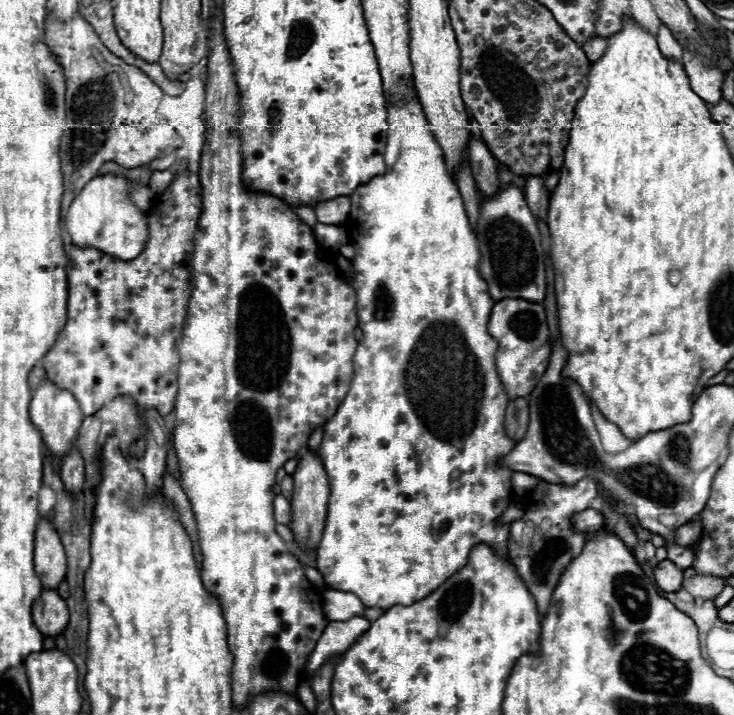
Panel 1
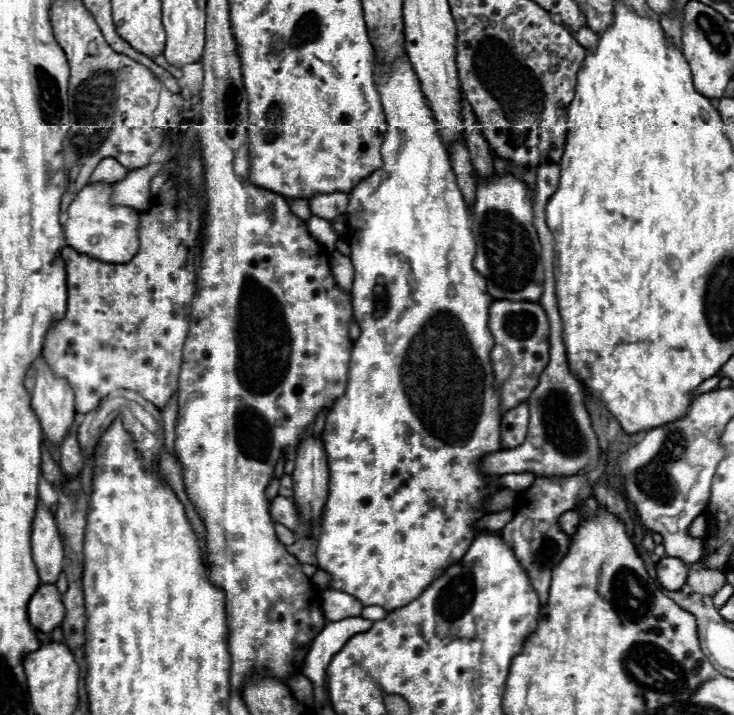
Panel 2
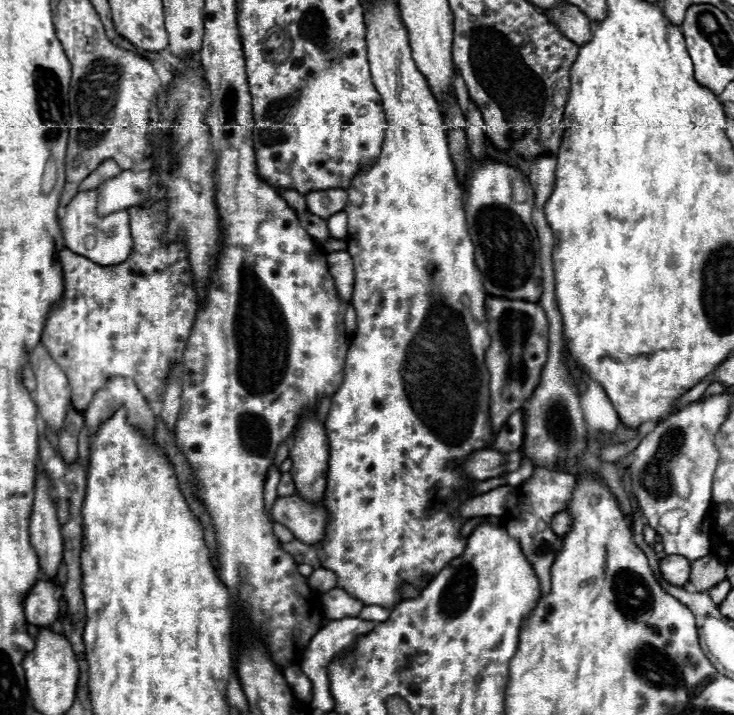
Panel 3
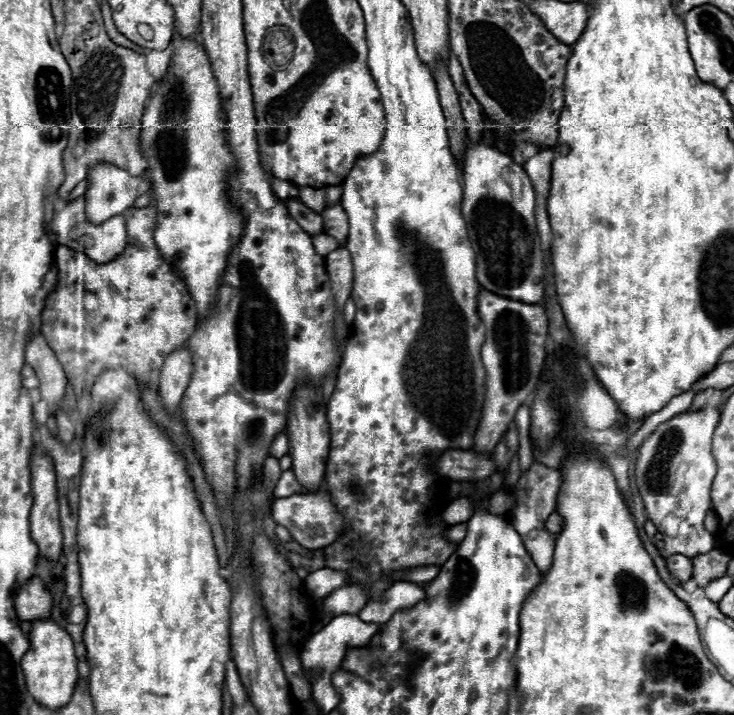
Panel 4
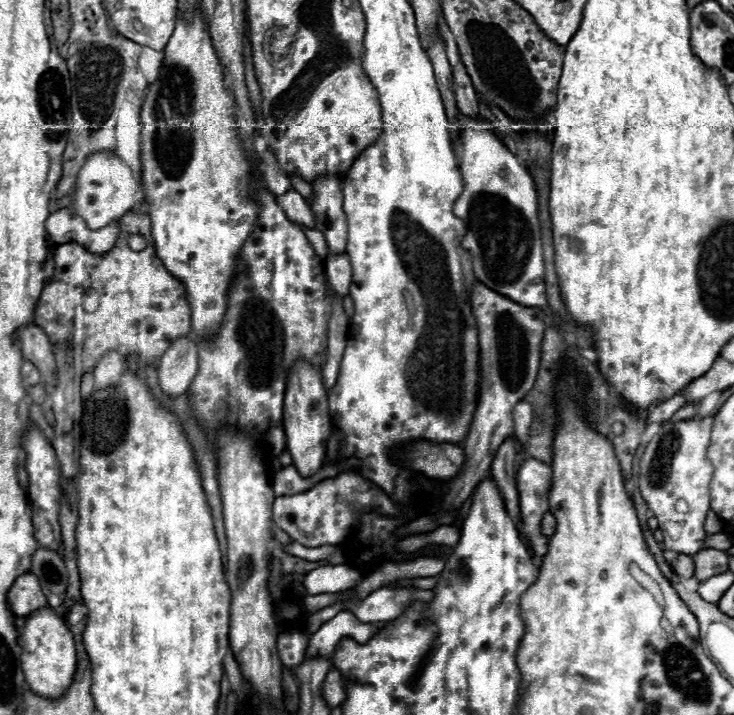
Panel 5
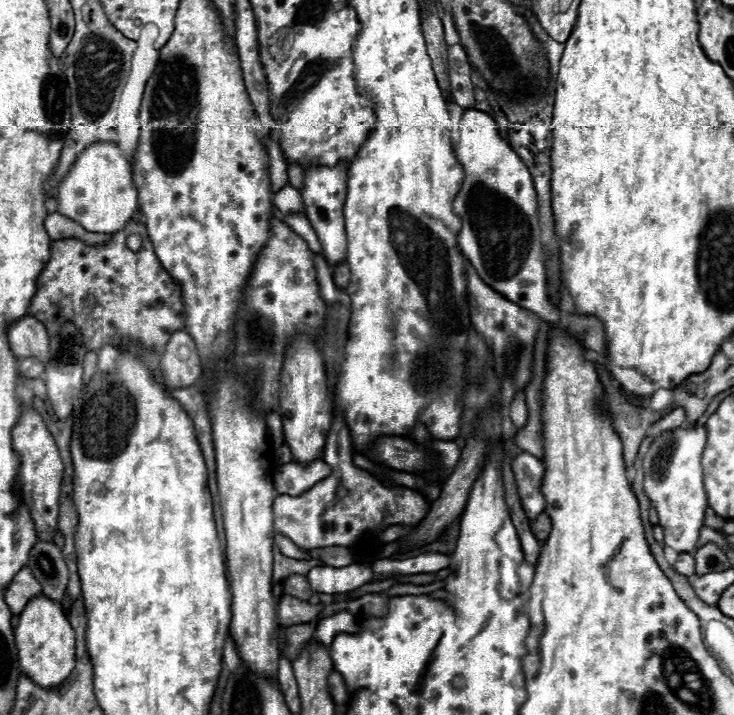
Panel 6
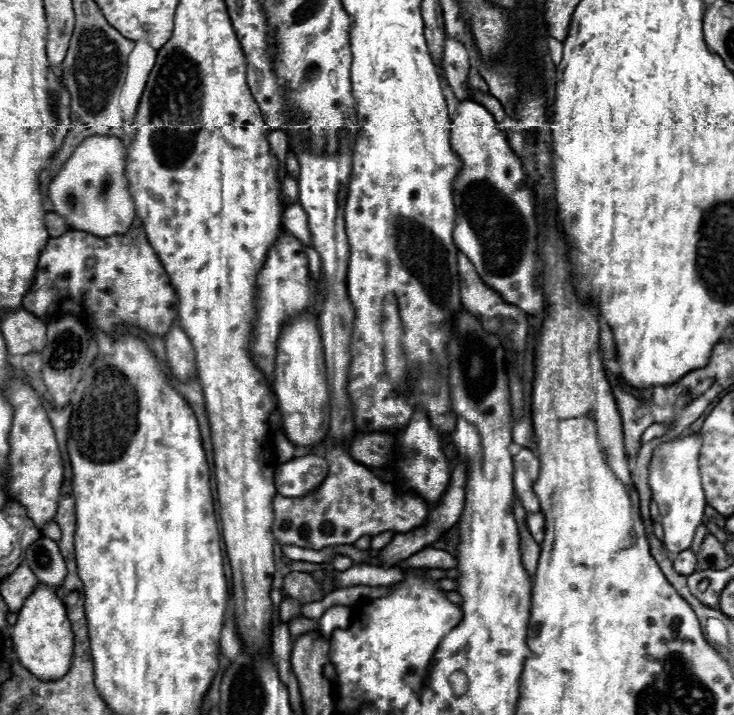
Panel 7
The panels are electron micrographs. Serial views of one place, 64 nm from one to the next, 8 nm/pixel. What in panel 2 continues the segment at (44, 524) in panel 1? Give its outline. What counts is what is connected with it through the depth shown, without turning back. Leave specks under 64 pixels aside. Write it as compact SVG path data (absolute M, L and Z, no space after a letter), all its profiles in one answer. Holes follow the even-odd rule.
M38 502L32 526L32 554L42 584L56 584L64 568L64 546L54 516L42 506L42 502Z

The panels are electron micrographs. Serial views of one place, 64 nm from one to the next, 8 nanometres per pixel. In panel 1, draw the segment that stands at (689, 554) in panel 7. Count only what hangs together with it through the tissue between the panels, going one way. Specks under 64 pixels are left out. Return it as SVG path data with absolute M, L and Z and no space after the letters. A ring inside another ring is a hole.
M664 560L654 568L654 578L658 588L664 592L676 592L682 588L682 570L676 568L670 560Z

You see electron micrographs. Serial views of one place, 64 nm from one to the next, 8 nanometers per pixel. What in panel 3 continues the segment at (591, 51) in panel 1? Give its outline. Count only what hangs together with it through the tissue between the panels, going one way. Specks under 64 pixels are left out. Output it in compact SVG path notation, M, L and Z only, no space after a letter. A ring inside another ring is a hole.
M556 6L556 10L544 10L544 12L550 16L552 24L556 24L560 32L572 42L576 42L578 46L590 42L592 38L590 22L576 6L566 6L566 8Z

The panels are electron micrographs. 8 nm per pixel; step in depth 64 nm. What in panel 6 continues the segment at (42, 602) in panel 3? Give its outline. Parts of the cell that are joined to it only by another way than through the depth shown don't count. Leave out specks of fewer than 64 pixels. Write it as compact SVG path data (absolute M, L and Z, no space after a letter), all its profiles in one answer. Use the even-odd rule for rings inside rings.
M24 568L24 570L20 570L20 572L14 576L14 580L8 584L4 598L6 598L6 604L10 606L10 610L12 610L14 614L22 614L24 608L26 608L26 604L28 604L32 598L40 596L40 594L42 594L42 588L40 588L38 580L32 576L30 568Z

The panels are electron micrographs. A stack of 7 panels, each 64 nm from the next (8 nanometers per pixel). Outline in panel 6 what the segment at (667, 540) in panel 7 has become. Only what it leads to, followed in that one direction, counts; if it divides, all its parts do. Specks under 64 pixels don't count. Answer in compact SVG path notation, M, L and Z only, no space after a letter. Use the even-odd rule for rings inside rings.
M706 426L674 428L660 432L652 440L650 450L642 460L644 492L660 516L660 526L664 528L664 544L674 548L676 552L696 552L700 528L704 526L708 498L704 490L702 452L706 446L706 438Z

